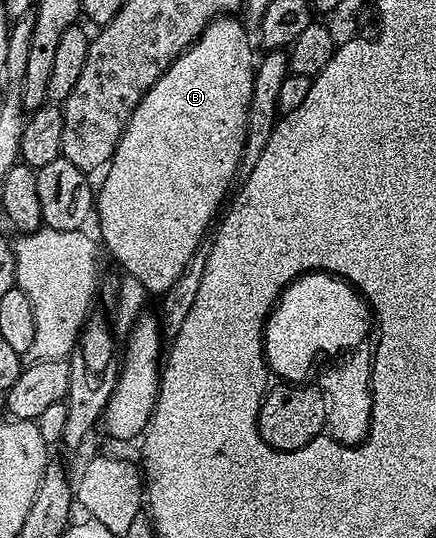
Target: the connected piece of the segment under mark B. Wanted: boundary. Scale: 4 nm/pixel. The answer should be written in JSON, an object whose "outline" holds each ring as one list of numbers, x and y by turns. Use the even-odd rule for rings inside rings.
{"outline":[[232,16,217,18,214,22,209,22,208,26,200,34,200,39,193,46,182,51,170,64,170,68,157,80,146,92,146,96,134,108,130,120,126,124,124,134,120,137,120,143,115,152,112,153,112,161,107,167,108,175,104,178,104,183,98,186,98,193,94,198,94,214,98,219,100,217,99,241,116,257,116,262,125,271,127,277,138,280,144,285,145,291,156,293,156,296,163,295,174,284,182,272,190,264,196,249,205,241,204,233,213,225,217,217,216,209,220,205,225,205,224,197,228,194,228,189,232,186,232,181,238,178,240,168,240,157,244,155,244,141,246,140,246,112,250,104,250,96,254,88,254,58,252,62,252,46,248,43,249,31,243,21,237,20]]}

